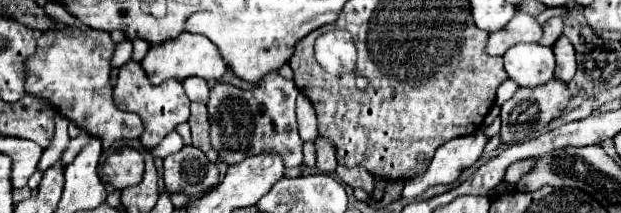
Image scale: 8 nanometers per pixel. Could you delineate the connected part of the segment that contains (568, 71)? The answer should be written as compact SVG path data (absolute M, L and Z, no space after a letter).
M562 35L554 47L554 57L556 57L556 71L554 71L554 79L558 81L570 81L576 73L576 59L574 59L574 47L572 43Z

